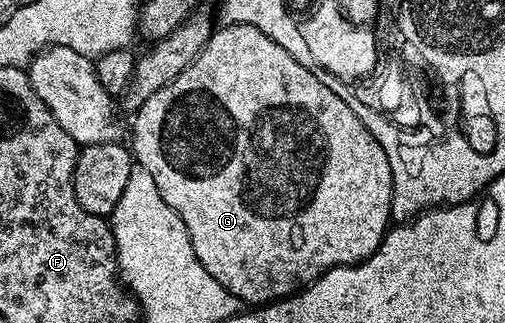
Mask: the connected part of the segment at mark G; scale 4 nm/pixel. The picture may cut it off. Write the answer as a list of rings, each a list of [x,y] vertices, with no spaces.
[[[225,24],[218,27],[195,62],[191,62],[191,66],[187,66],[187,70],[183,70],[175,82],[151,94],[151,98],[147,98],[147,102],[143,102],[143,106],[137,109],[132,120],[131,152],[136,163],[145,168],[151,178],[155,178],[155,186],[159,186],[159,194],[163,194],[163,202],[167,202],[167,206],[171,206],[171,210],[183,218],[191,246],[207,274],[211,274],[214,280],[246,305],[264,306],[272,304],[274,300],[284,300],[286,296],[292,296],[294,292],[314,284],[323,273],[333,268],[366,260],[375,254],[381,239],[391,227],[393,175],[391,162],[383,146],[379,146],[371,130],[363,126],[355,110],[343,102],[340,91],[323,86],[323,82],[319,82],[319,78],[307,70],[307,66],[295,62],[295,58],[291,58],[291,54],[287,54],[279,42],[263,34],[263,30],[255,30],[255,26]]]

